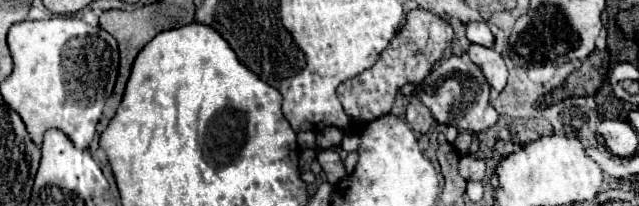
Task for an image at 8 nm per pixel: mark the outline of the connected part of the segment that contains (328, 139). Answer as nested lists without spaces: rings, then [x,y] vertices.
[[[329,126],[329,128],[325,128],[325,130],[317,136],[317,148],[325,150],[325,148],[339,146],[341,138],[343,138],[343,132],[337,130],[337,128],[331,128],[331,126]]]

